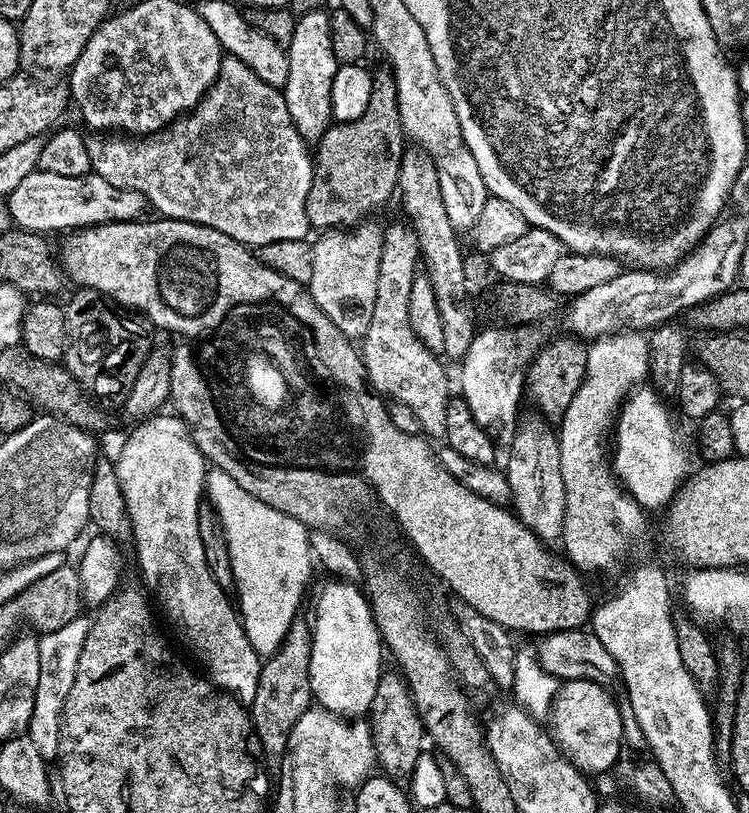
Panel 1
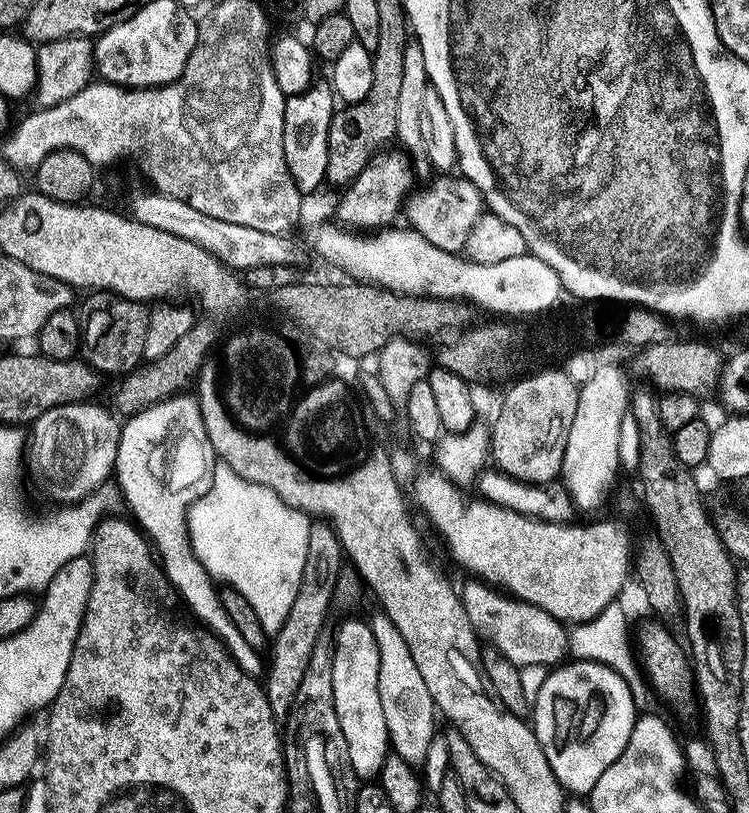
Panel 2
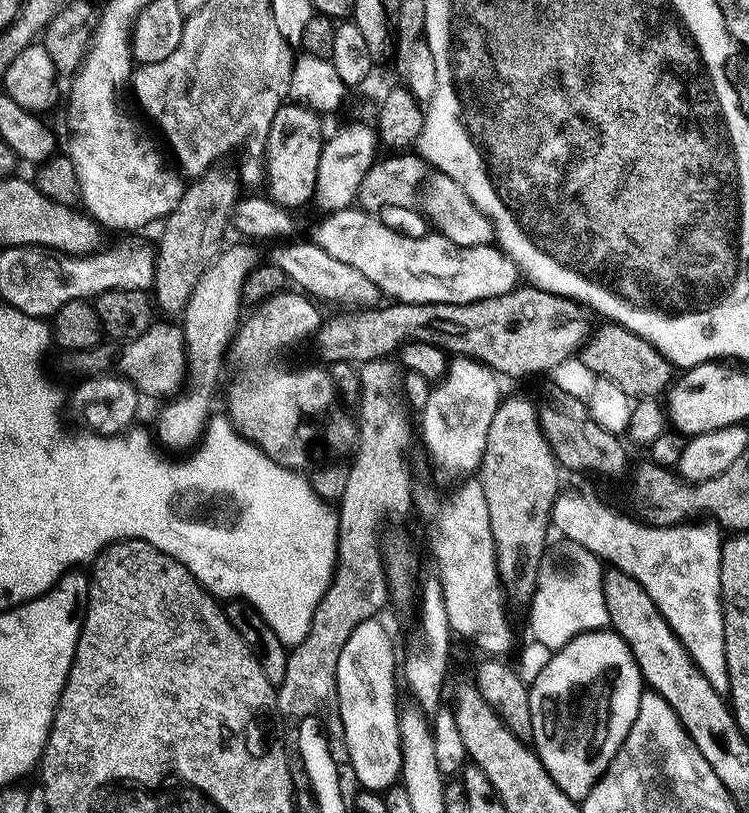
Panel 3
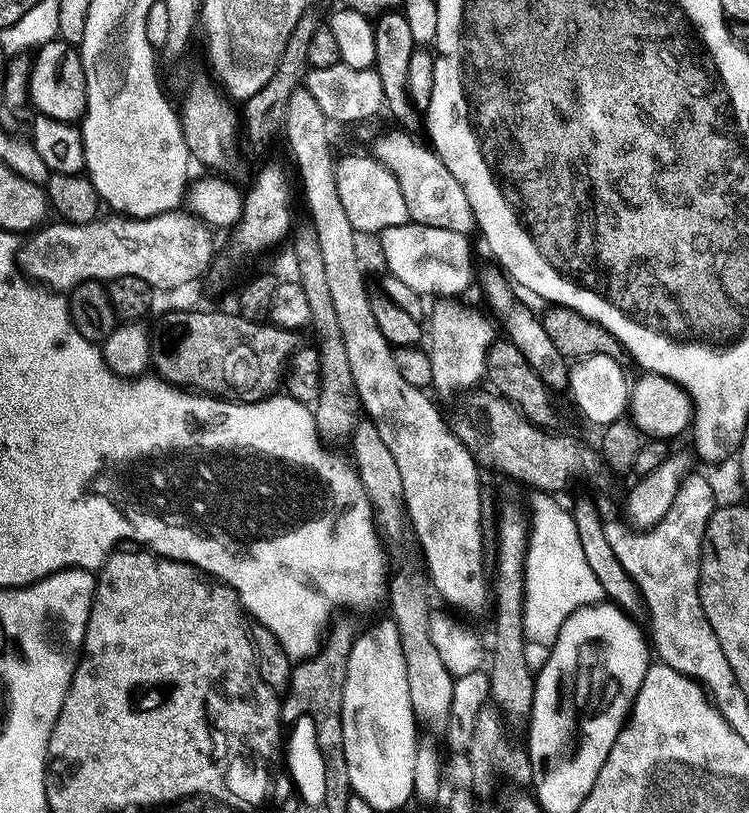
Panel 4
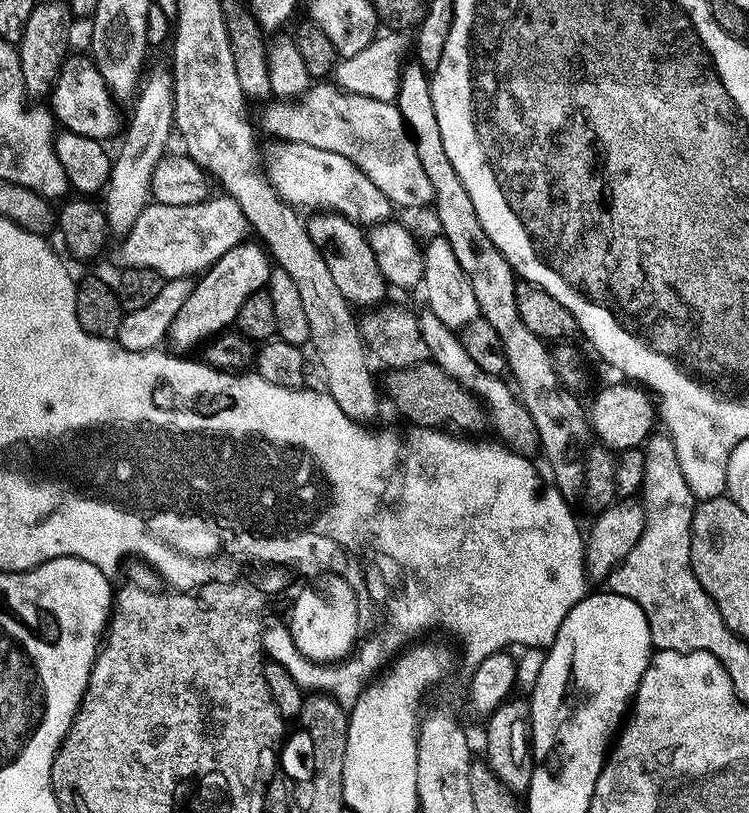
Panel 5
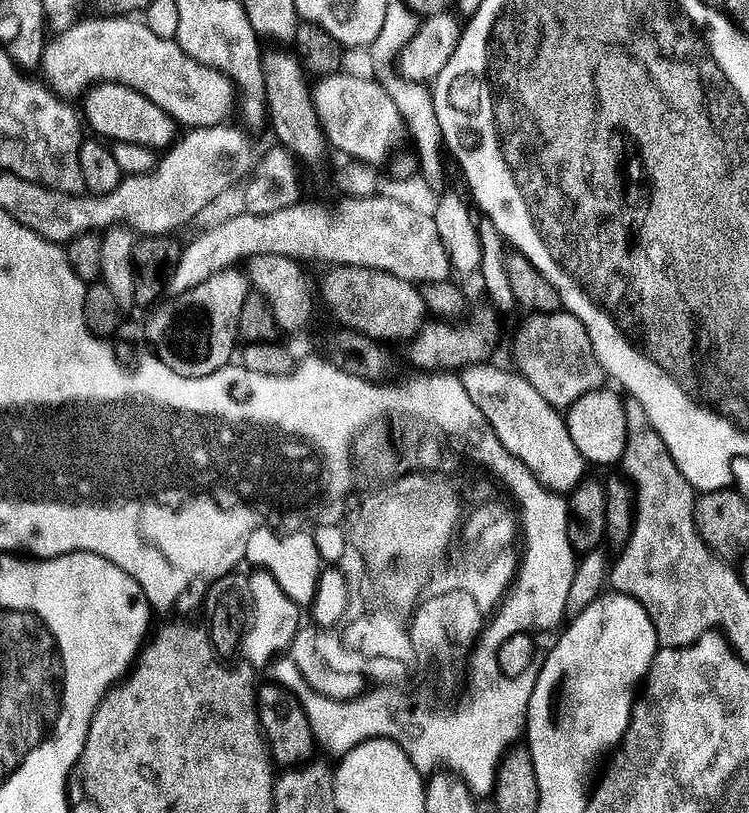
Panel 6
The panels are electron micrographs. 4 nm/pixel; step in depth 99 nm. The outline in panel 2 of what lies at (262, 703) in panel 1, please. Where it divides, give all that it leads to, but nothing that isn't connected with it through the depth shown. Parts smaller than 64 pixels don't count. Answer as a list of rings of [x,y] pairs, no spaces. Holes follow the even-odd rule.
[[[326,520],[313,521],[311,523],[310,544],[307,546],[306,568],[303,570],[302,586],[299,587],[298,598],[295,599],[294,606],[291,607],[286,625],[273,639],[270,648],[272,662],[271,660],[269,661],[266,670],[268,682],[267,680],[265,681],[264,689],[271,709],[274,710],[277,719],[284,719],[284,716],[289,714],[291,708],[295,707],[299,699],[300,688],[304,684],[305,674],[308,673],[309,662],[312,660],[314,650],[321,643],[323,637],[321,636],[322,630],[326,624],[334,594],[339,589],[340,578],[344,572],[344,569],[342,569],[343,564],[346,564],[346,557],[335,528]]]

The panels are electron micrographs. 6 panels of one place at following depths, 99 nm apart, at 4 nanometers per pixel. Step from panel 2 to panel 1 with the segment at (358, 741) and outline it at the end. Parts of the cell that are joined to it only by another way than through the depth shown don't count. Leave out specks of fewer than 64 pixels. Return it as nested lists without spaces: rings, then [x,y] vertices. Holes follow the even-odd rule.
[[[332,582],[320,596],[316,620],[311,625],[313,653],[310,654],[312,695],[319,707],[345,718],[364,718],[372,711],[380,677],[385,671],[386,645],[376,625],[369,597],[357,585]]]

